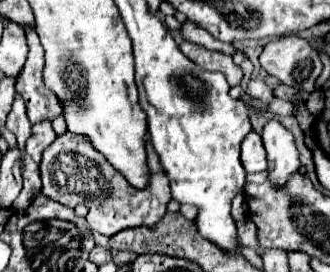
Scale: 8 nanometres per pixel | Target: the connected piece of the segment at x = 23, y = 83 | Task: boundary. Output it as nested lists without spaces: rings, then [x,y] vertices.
[[[24,25],[24,31],[28,37],[30,53],[28,53],[28,61],[26,61],[20,77],[16,79],[16,91],[26,101],[28,117],[32,123],[38,123],[44,119],[52,121],[62,113],[62,103],[58,101],[58,97],[54,97],[54,93],[50,93],[50,89],[46,89],[46,85],[42,81],[44,51],[42,51],[42,45],[38,41],[34,27]]]

